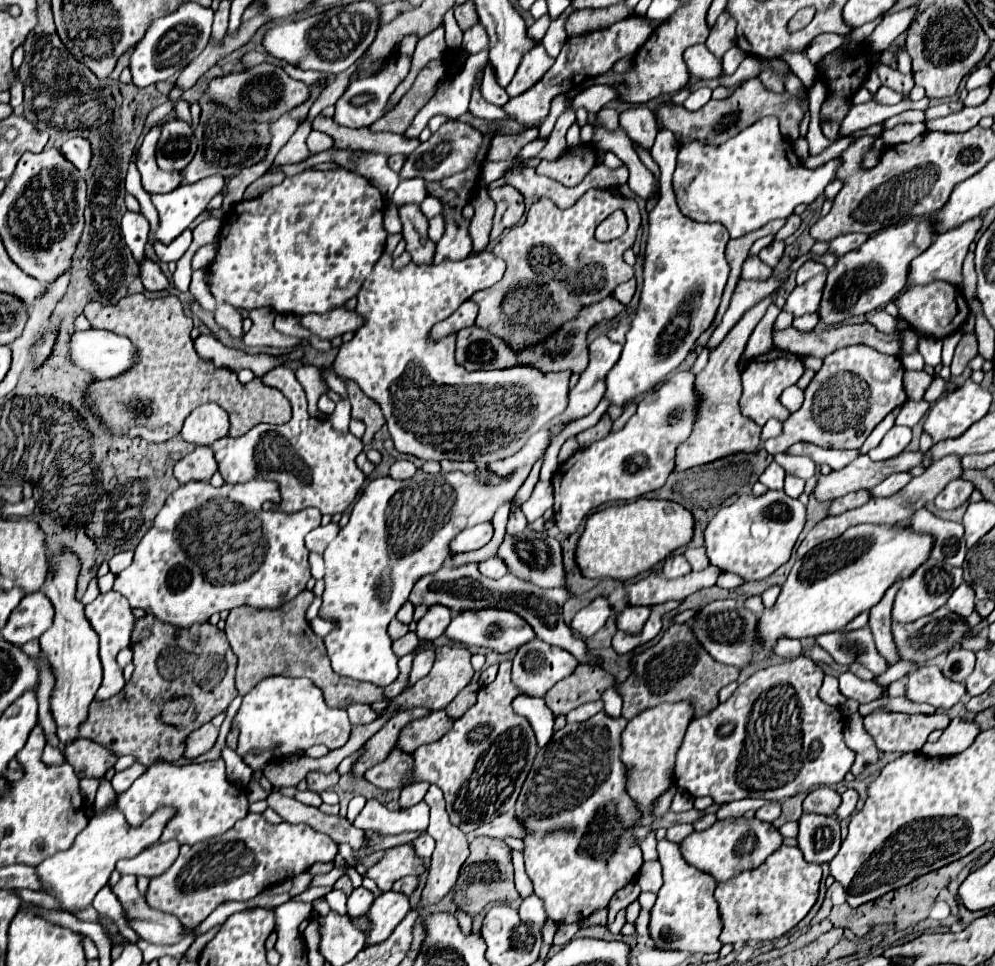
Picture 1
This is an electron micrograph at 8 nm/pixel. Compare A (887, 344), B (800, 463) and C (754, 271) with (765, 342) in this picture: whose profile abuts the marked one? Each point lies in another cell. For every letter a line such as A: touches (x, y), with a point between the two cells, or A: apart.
A: touches (773, 339)
B: apart
C: apart

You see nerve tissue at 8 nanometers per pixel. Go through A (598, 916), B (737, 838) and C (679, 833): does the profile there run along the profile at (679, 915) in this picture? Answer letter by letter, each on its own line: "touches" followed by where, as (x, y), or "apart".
A: apart
B: touches (695, 866)
C: touches (672, 841)

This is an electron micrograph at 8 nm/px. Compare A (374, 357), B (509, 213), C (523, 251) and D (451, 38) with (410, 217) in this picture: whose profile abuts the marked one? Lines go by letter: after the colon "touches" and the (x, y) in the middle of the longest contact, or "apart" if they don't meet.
A: touches (421, 264)
B: apart
C: apart
D: apart

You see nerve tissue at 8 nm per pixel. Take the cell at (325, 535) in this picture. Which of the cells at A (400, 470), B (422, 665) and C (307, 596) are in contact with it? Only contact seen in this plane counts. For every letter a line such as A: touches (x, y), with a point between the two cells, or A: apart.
A: apart
B: apart
C: apart

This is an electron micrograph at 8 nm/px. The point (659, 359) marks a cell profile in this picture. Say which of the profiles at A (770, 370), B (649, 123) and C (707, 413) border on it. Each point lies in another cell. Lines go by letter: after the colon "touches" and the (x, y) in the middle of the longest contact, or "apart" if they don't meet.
A: apart
B: touches (654, 140)
C: apart

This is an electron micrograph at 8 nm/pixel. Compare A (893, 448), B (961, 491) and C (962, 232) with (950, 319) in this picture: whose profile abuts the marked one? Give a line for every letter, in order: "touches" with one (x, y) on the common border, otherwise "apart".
A: apart
B: apart
C: touches (939, 279)

